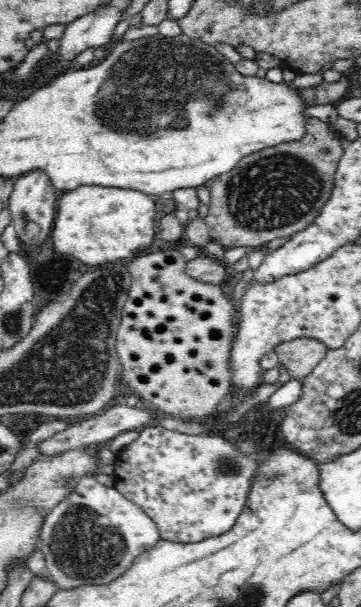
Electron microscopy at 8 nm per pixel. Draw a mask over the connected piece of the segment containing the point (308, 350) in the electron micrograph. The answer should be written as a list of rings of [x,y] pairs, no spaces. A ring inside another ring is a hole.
[[[299,337],[275,345],[274,350],[292,378],[304,379],[324,359],[328,346],[312,338]]]

